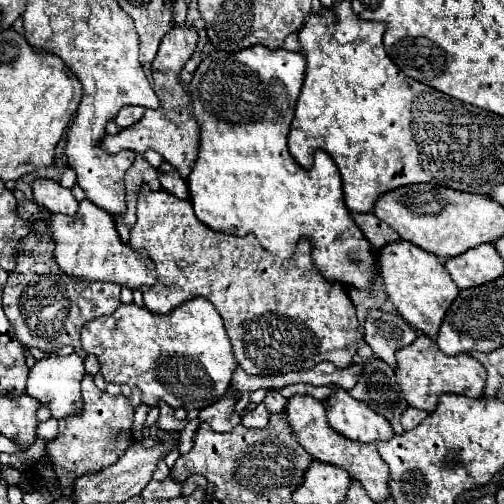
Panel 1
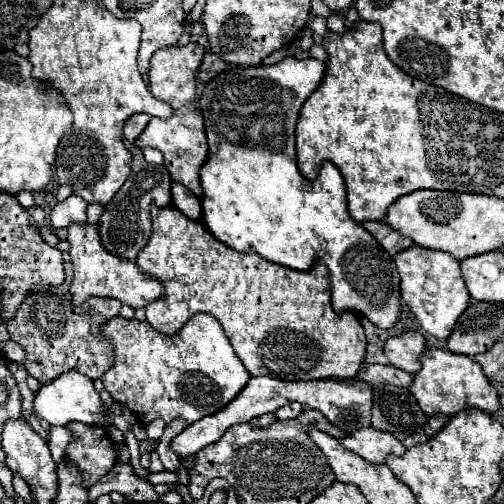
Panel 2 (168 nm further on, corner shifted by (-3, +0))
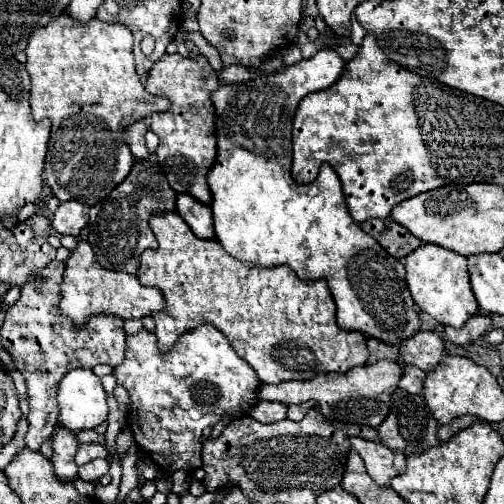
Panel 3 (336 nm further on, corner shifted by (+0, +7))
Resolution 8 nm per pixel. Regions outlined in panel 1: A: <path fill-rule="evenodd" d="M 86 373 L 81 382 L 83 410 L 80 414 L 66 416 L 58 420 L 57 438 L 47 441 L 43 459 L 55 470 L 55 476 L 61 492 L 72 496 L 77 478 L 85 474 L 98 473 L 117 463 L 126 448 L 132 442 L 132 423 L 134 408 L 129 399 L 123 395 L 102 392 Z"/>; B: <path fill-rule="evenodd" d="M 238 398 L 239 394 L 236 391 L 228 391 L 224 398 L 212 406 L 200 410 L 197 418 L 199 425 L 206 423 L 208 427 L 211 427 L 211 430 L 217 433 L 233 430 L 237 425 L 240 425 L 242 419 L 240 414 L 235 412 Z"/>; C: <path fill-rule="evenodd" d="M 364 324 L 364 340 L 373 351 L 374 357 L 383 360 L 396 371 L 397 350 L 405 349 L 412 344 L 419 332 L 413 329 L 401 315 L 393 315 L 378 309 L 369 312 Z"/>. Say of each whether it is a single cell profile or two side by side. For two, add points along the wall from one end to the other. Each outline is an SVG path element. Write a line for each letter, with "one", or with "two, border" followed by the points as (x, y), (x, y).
A: one
B: one
C: one

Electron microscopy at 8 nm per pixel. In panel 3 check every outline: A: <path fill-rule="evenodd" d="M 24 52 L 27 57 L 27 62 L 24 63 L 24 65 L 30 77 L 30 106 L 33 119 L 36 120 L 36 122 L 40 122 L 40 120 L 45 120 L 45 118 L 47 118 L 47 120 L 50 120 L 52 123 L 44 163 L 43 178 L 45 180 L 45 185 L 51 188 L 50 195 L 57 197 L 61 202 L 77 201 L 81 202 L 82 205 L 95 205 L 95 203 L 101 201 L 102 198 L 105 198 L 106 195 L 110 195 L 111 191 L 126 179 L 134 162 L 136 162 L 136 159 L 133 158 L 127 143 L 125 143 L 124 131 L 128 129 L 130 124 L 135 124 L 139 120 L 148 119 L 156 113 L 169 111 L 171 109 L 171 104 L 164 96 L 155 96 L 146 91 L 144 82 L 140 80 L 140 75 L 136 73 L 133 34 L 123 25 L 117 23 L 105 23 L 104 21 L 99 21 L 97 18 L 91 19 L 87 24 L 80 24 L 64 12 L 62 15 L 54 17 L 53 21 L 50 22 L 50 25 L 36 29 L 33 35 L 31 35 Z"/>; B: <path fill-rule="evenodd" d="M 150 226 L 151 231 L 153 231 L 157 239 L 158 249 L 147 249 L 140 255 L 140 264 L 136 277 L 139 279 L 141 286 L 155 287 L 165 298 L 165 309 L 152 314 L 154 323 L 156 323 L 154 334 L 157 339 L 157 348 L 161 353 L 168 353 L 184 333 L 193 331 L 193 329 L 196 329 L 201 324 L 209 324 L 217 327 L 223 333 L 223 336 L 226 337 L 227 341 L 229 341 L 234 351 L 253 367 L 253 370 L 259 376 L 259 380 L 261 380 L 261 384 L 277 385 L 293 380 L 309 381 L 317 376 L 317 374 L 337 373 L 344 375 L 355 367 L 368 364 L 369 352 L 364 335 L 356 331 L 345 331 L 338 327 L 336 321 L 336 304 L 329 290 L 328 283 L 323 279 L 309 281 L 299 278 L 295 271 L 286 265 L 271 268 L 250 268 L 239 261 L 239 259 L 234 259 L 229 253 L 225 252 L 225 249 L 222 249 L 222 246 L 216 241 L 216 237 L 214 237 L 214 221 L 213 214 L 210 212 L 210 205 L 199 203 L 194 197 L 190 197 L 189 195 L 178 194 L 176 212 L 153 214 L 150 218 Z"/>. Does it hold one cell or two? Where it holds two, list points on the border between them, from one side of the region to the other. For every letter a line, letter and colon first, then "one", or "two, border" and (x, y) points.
A: one
B: two, border (175, 212), (186, 222), (196, 236), (215, 240)

